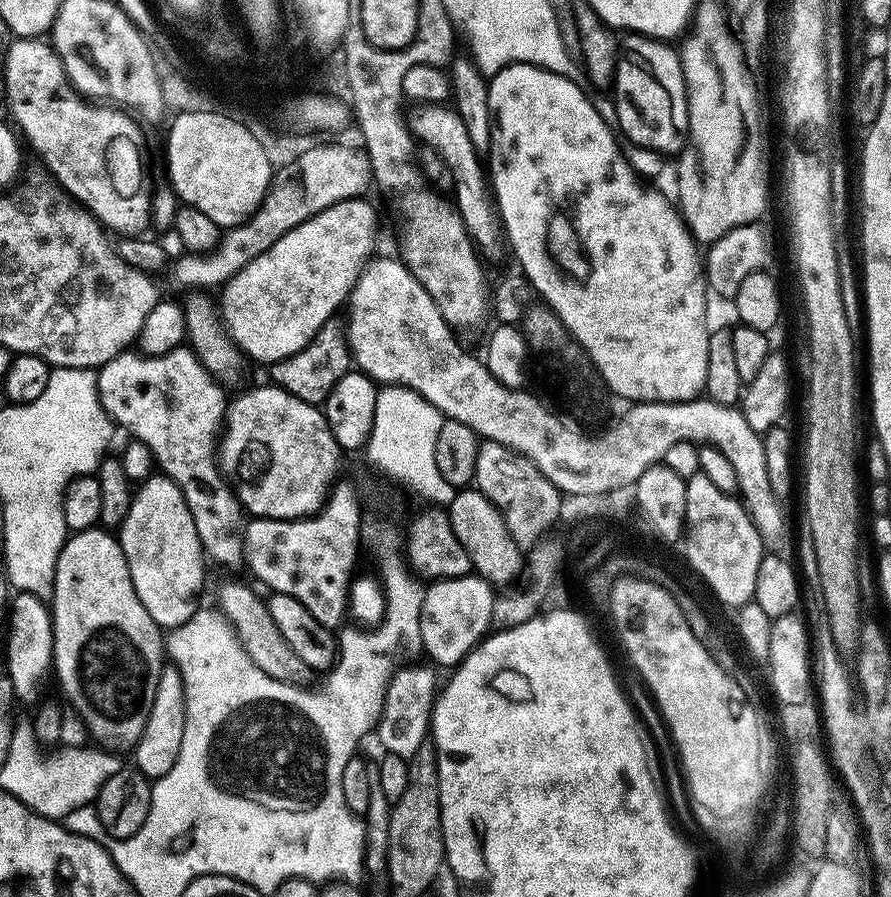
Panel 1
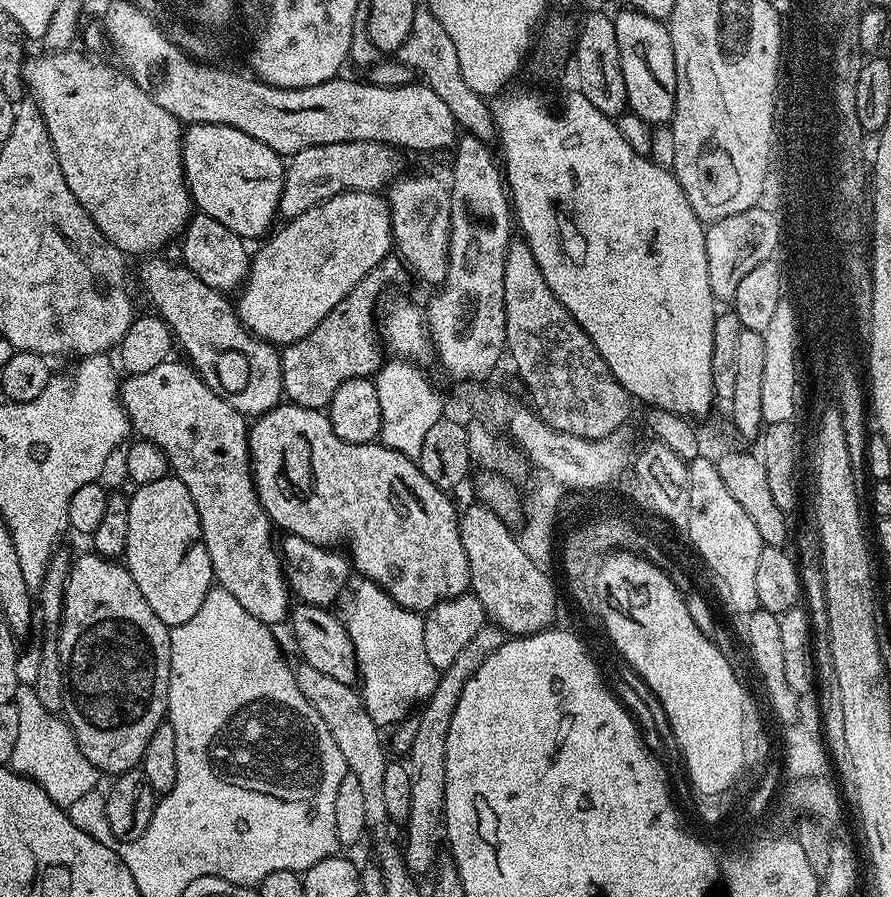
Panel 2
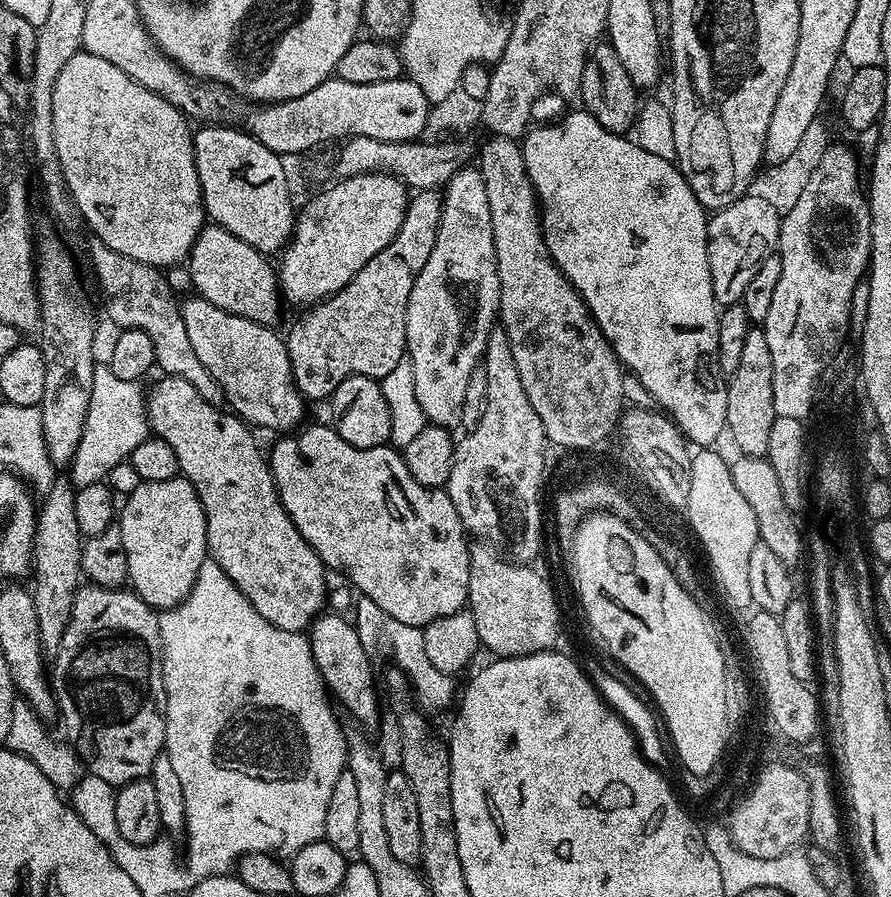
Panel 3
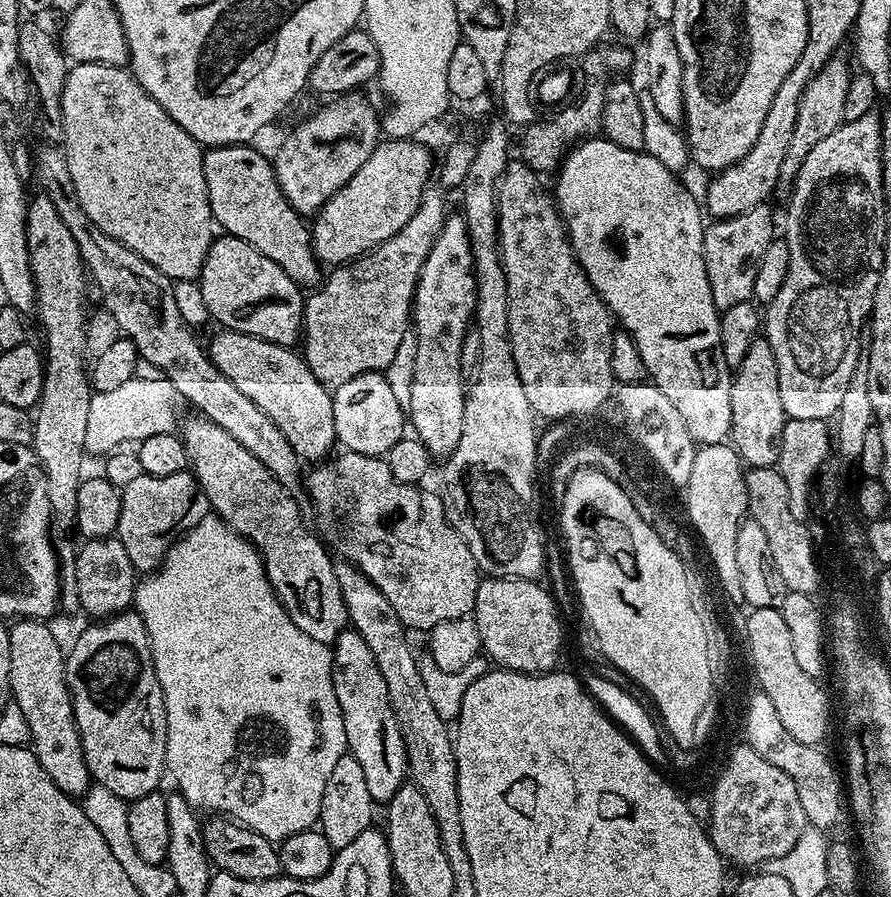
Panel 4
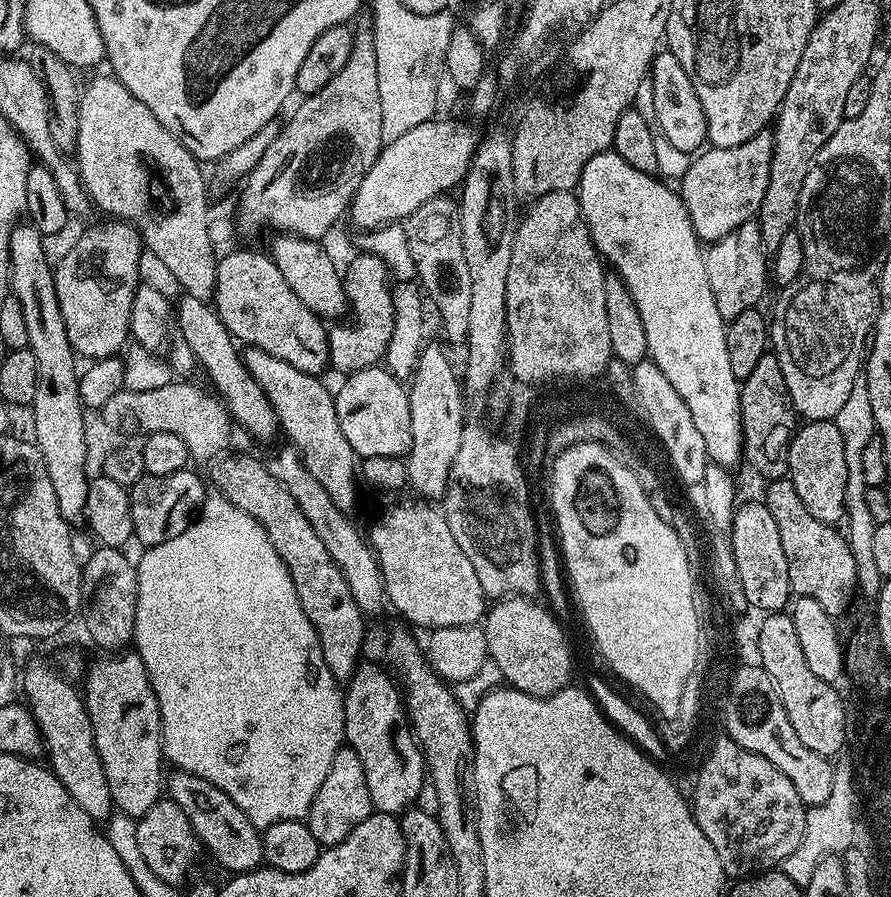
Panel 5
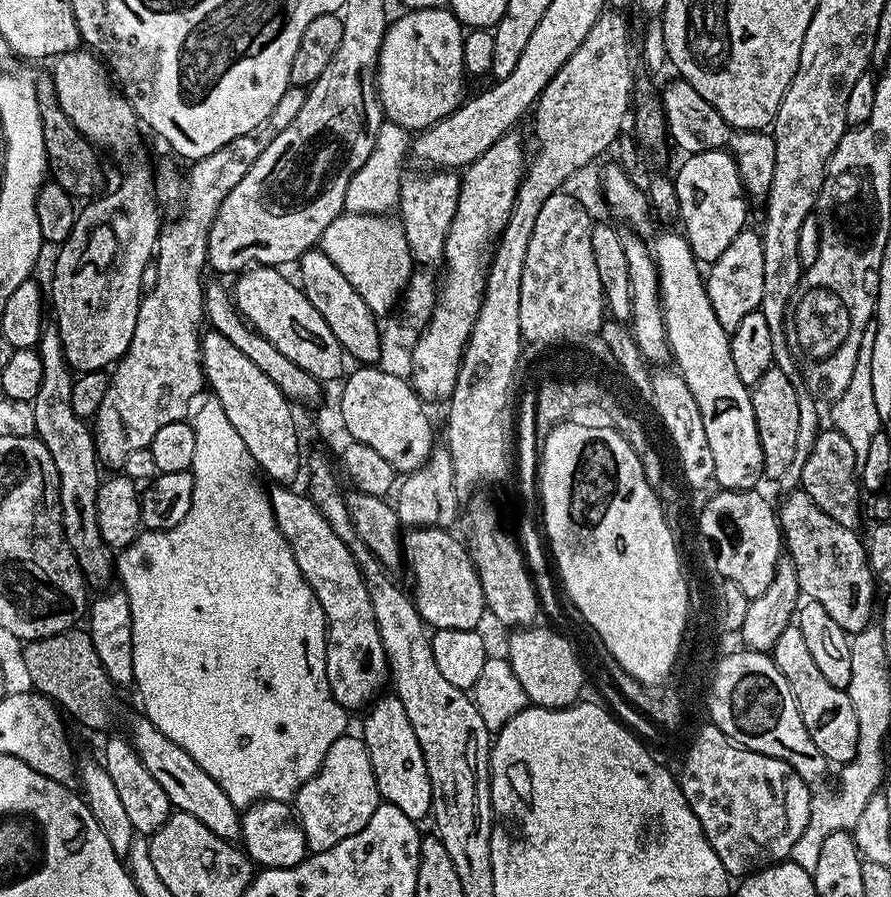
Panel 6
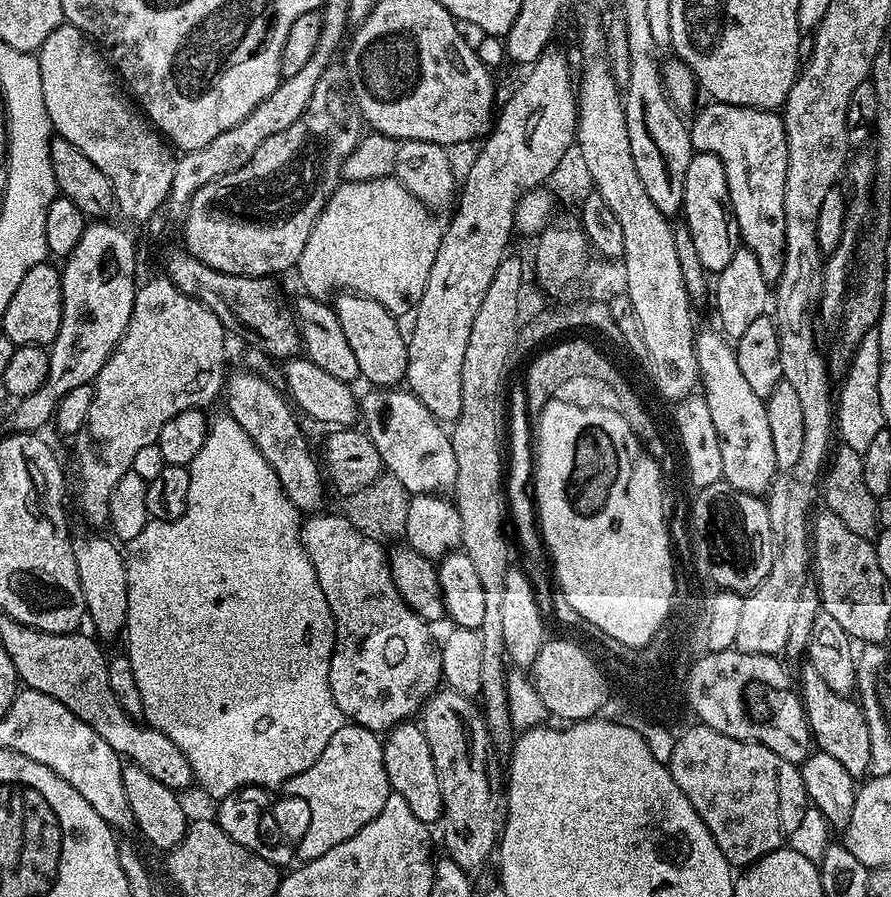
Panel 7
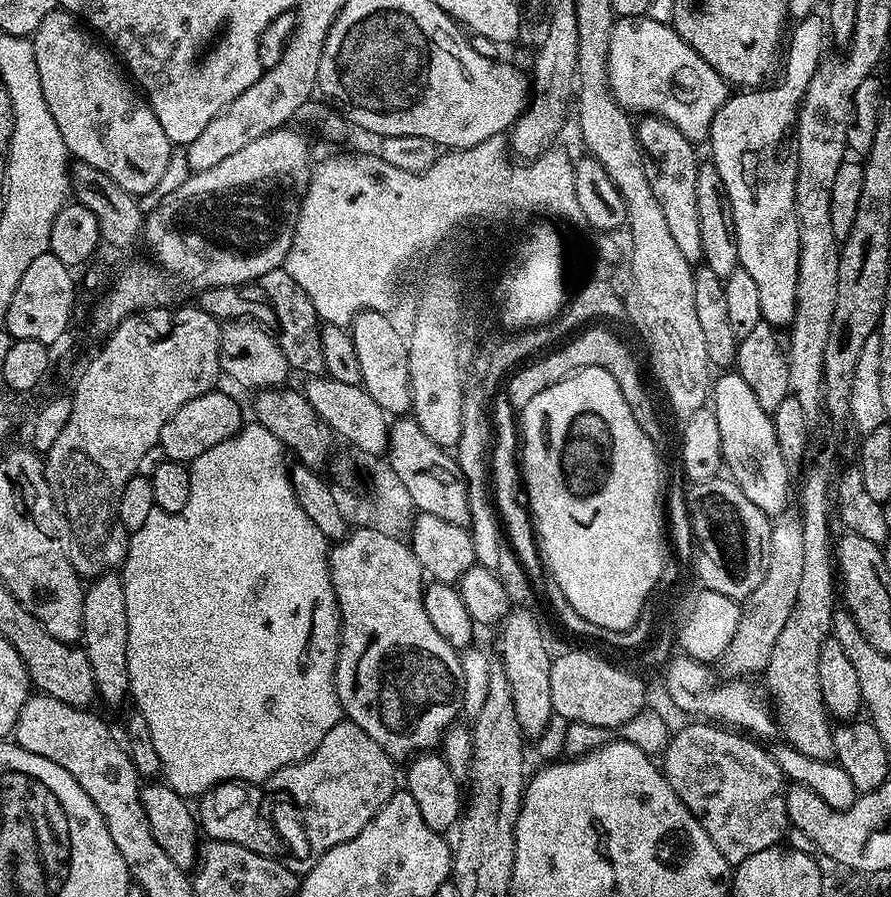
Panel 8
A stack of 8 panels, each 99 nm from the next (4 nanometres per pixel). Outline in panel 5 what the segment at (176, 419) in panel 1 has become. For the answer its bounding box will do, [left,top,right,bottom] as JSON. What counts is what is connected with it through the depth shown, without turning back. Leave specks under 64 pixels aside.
[215,456,366,682]

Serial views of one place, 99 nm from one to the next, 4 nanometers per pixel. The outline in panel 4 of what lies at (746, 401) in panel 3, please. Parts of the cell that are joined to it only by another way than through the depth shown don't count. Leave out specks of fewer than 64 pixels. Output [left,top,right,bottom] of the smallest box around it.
[730,338,788,468]

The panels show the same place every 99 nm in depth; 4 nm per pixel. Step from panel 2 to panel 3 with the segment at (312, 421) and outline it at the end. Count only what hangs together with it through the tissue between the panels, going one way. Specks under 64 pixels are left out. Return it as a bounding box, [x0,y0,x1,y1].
[270,424,470,628]

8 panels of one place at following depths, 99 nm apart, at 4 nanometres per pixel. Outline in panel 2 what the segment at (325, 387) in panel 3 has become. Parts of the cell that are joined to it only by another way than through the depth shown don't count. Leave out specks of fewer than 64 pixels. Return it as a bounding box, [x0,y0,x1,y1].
[280,255,409,410]

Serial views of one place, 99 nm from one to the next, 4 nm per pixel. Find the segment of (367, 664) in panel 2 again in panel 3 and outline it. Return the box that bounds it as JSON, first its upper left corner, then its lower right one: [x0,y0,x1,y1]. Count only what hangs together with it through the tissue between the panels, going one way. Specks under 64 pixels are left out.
[354,596,457,714]

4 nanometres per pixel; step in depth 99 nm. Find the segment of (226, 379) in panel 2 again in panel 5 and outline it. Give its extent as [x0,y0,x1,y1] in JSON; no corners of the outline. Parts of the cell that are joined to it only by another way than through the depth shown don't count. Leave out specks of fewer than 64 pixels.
[242,347,360,513]

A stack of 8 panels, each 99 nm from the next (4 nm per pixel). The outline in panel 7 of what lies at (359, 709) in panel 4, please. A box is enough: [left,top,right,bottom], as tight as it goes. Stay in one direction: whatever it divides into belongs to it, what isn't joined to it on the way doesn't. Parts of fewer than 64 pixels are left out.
[383,722,444,825]

